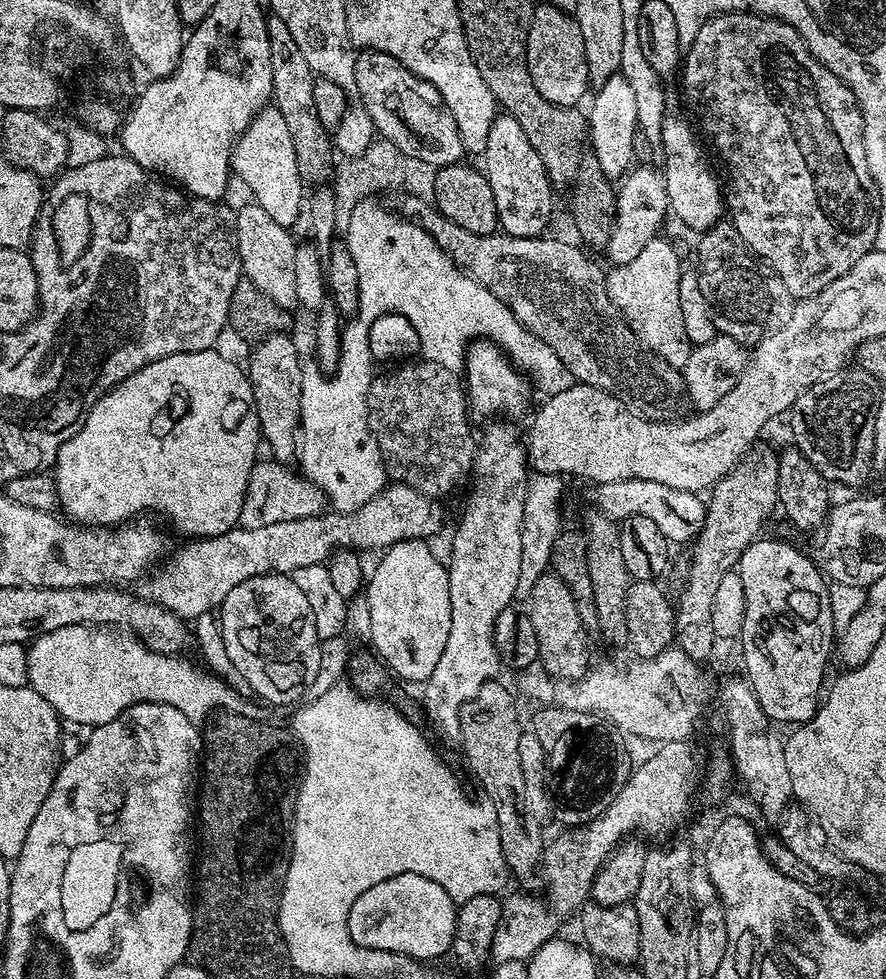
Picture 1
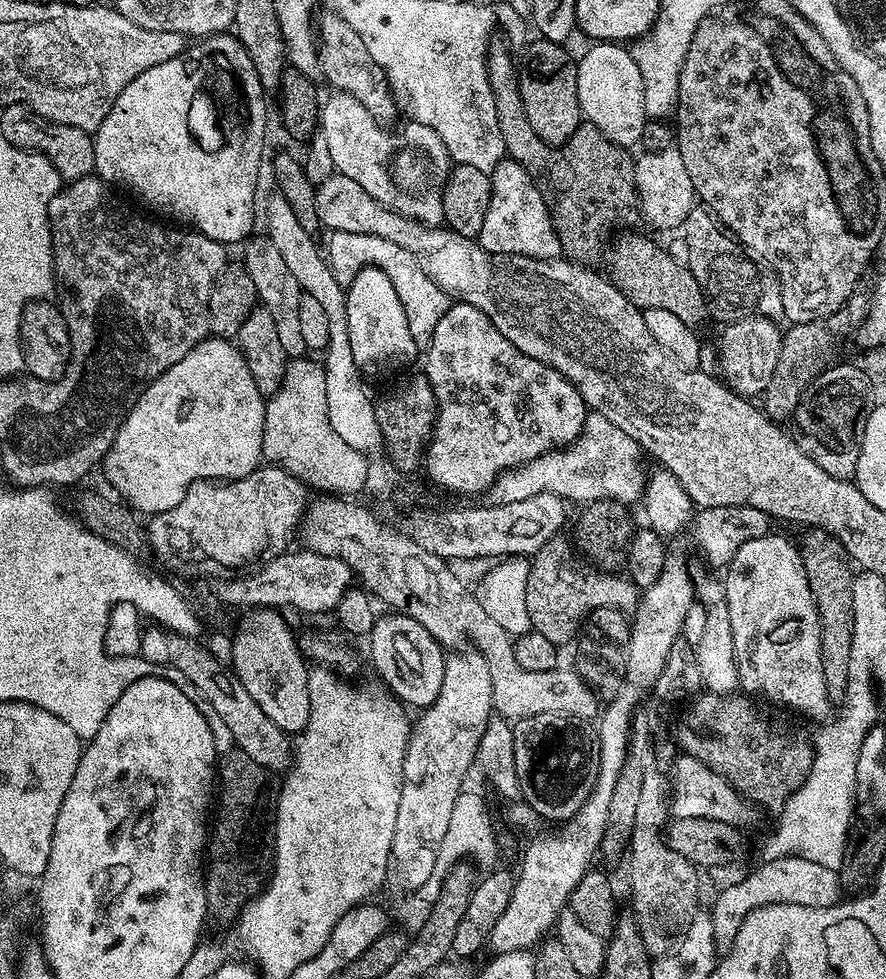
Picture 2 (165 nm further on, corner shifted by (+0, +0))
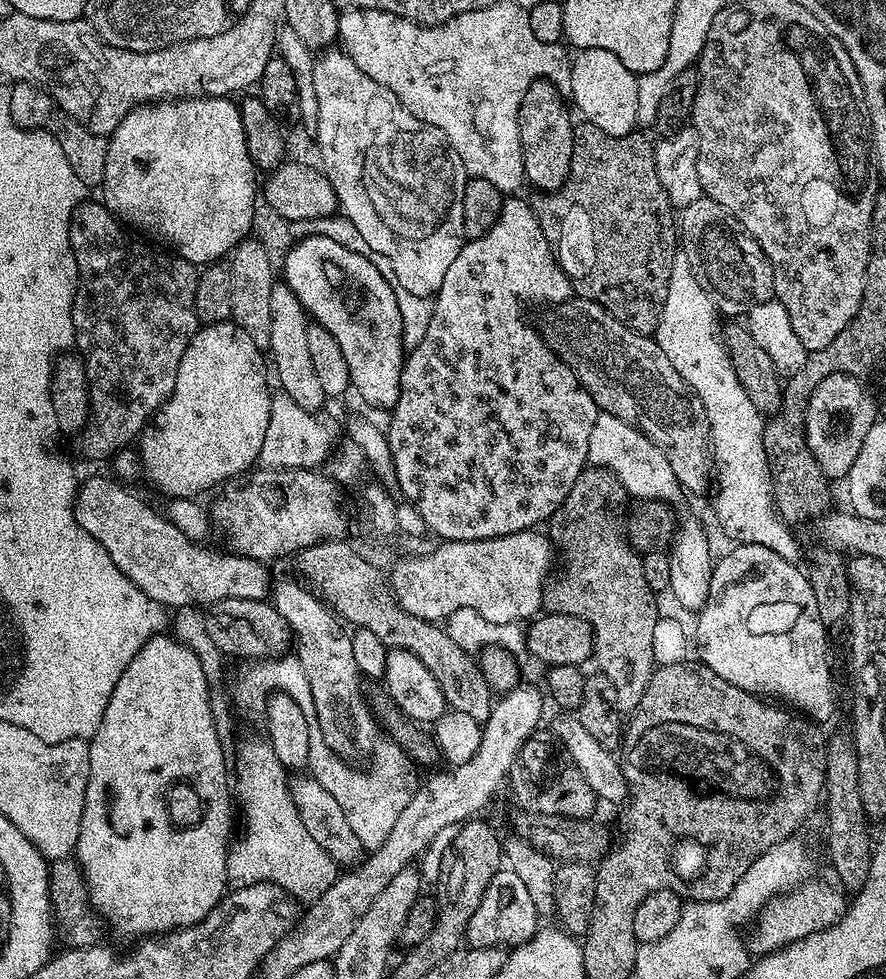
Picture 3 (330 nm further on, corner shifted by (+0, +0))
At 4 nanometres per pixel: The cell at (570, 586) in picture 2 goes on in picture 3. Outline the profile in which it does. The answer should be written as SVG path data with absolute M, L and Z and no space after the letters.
M584 467L582 474L578 474L574 486L570 486L570 494L566 494L562 506L558 506L558 510L554 510L554 514L546 521L547 535L559 551L560 548L564 551L564 573L556 581L553 579L544 589L544 604L548 612L574 614L590 622L592 632L596 635L595 663L598 662L604 667L601 669L610 670L614 690L618 690L620 711L624 714L631 714L638 706L638 702L642 702L642 694L658 667L654 658L654 626L658 619L658 596L652 591L650 582L646 582L646 570L641 553L628 542L626 513L629 508L628 491L609 468Z

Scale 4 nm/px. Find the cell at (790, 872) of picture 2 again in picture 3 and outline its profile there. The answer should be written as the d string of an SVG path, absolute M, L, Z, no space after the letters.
M810 878L765 904L755 921L756 932L748 938L749 945L753 949L758 948L759 955L767 955L773 949L784 948L818 930L829 928L844 916L848 905L847 897L837 887L832 888L816 879Z

